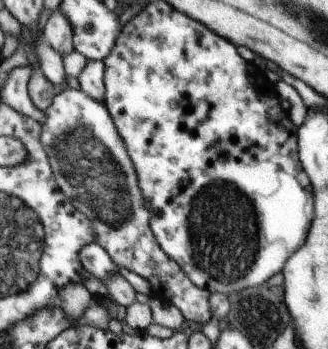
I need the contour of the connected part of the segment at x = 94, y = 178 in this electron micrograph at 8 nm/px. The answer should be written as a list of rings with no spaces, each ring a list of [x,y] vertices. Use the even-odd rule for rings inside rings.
[[[67,88],[54,97],[45,111],[42,127],[43,147],[58,187],[74,207],[89,215],[95,225],[95,242],[109,253],[117,267],[125,267],[147,280],[153,296],[174,304],[185,320],[207,324],[213,317],[209,292],[196,287],[155,240],[137,172],[106,105],[91,99],[81,89]]]

